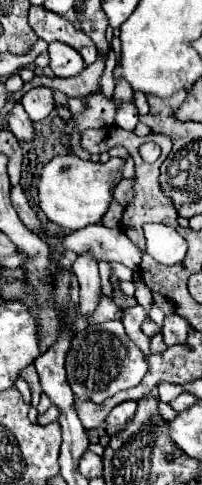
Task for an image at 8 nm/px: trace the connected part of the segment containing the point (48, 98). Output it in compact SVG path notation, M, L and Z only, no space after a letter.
M32 88L24 98L22 98L22 106L26 110L26 114L30 116L32 122L44 120L52 110L54 110L54 96L50 88Z

